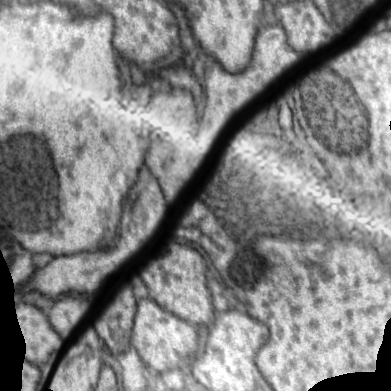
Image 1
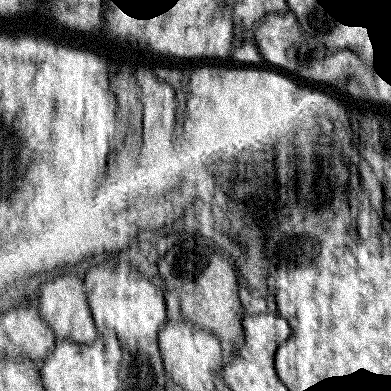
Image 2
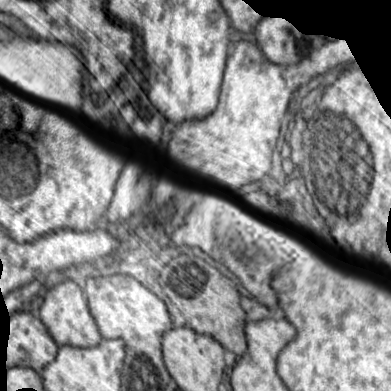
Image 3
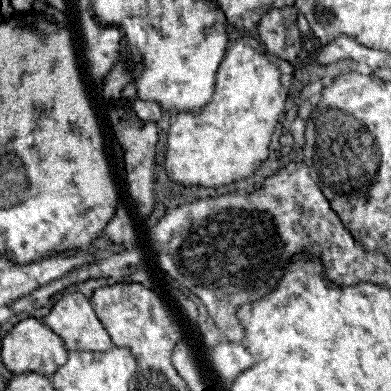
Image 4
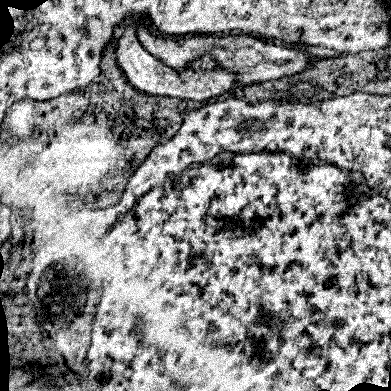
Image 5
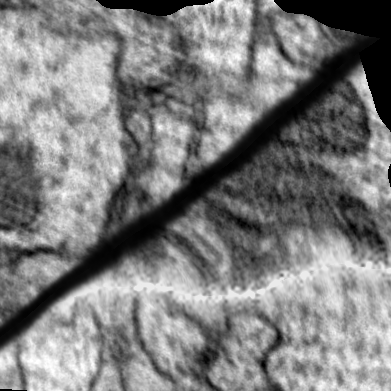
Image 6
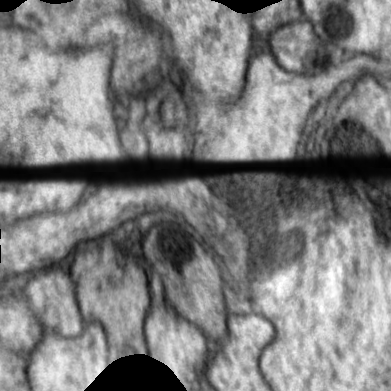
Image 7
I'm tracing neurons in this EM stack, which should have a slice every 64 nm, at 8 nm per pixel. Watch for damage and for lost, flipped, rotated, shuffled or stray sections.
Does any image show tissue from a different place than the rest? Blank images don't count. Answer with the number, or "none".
5

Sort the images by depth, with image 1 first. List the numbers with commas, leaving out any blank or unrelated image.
1, 6, 7, 2, 3, 4

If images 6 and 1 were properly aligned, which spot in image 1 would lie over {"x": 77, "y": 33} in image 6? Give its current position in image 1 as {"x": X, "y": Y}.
{"x": 80, "y": 26}

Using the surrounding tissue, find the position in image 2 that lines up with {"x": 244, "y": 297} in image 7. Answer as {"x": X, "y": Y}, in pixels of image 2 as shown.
{"x": 259, "y": 294}

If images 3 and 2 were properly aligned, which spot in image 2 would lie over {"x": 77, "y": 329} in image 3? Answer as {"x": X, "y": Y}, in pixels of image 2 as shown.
{"x": 75, "y": 329}

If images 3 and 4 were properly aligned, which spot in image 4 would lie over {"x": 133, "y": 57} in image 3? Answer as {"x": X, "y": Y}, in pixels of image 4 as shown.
{"x": 124, "y": 50}

